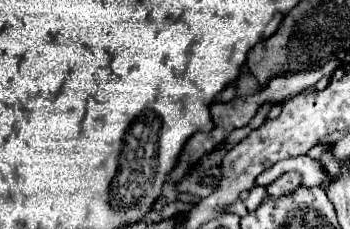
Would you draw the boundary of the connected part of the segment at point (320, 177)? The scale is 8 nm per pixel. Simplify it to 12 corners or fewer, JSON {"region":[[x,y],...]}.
{"region":[[308,155],[278,161],[254,185],[266,187],[286,171],[302,173],[302,183],[322,185],[326,175]]}

